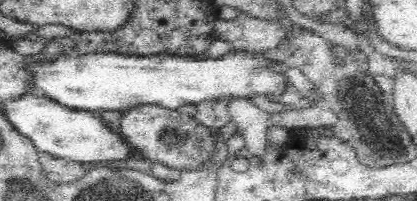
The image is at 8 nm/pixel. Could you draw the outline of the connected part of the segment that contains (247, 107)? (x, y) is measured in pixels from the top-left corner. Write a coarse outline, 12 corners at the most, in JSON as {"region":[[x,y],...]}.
{"region":[[230,97],[227,110],[257,162],[269,144],[270,114],[249,97]]}

